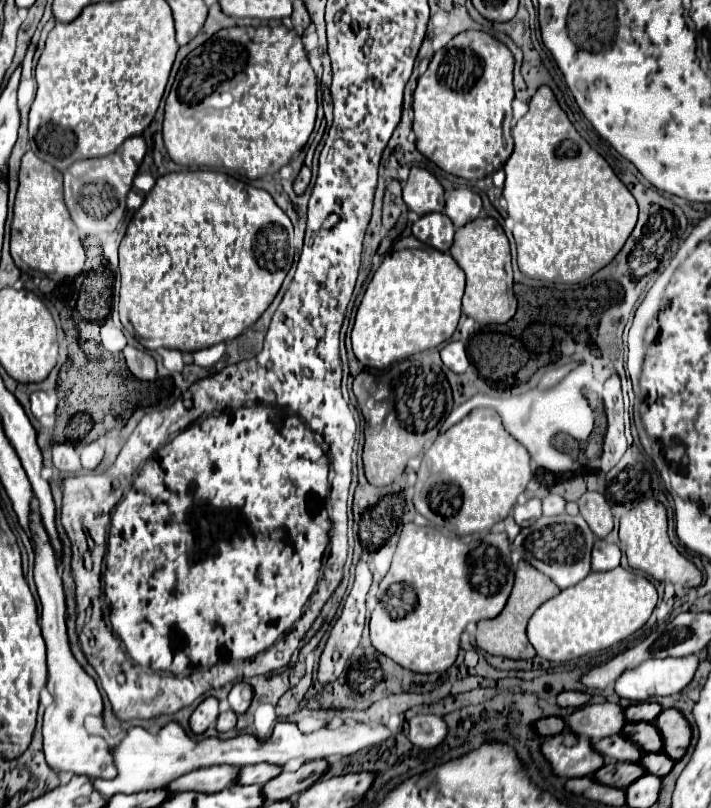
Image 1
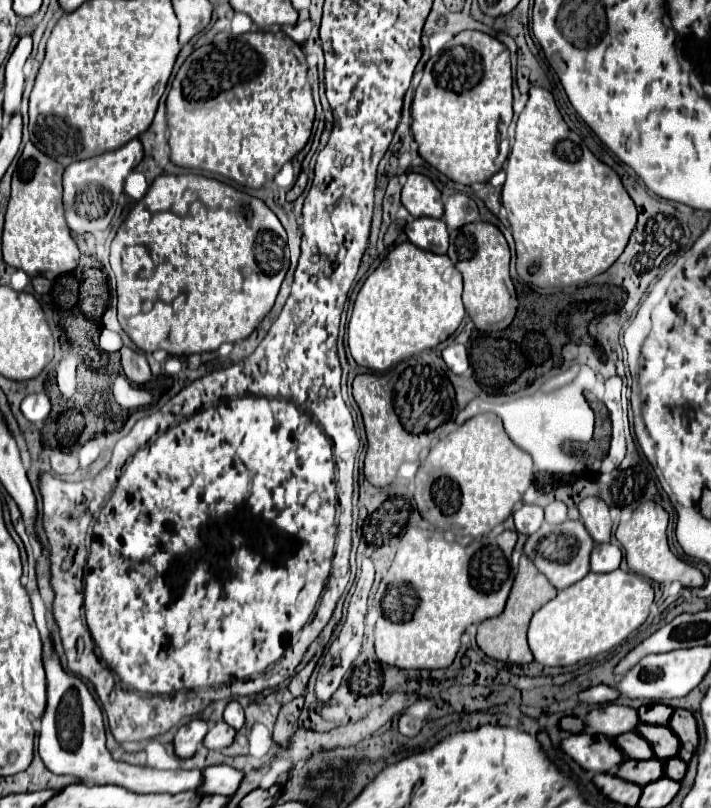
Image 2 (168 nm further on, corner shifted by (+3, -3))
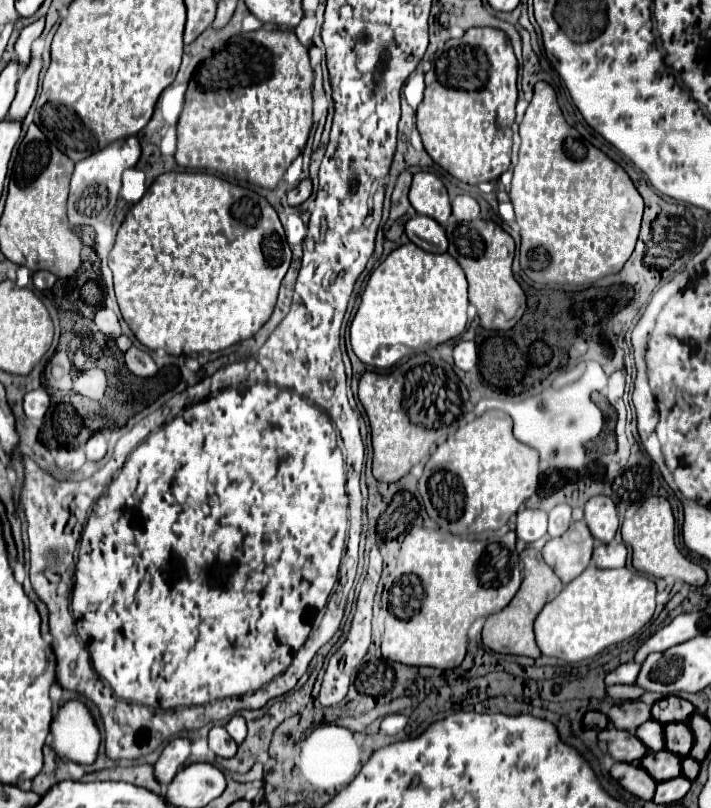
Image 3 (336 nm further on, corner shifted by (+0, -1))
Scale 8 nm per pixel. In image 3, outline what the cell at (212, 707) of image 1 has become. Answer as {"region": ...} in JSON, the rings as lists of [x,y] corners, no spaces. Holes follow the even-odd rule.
{"region":[[[175,738],[165,746],[163,754],[155,762],[155,776],[161,784],[169,784],[175,778],[179,766],[187,762],[191,754],[191,746],[193,746],[193,740],[189,738]]]}

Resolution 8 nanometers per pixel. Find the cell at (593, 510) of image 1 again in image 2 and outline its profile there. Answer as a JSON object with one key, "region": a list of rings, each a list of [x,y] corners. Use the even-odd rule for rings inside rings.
{"region":[[[584,498],[578,504],[580,518],[592,536],[594,542],[610,542],[610,528],[612,528],[612,518],[608,512],[608,506],[602,498]]]}

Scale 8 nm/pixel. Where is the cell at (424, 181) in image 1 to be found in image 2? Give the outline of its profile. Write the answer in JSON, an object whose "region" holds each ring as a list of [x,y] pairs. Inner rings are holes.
{"region":[[[408,174],[408,182],[402,188],[402,204],[414,218],[442,218],[444,214],[440,190],[424,174]]]}

